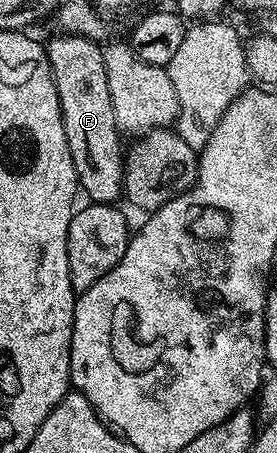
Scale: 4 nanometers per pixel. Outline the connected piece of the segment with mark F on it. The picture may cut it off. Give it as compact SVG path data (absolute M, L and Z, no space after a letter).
M63 33L51 42L46 42L47 58L51 64L51 74L55 79L59 106L63 112L63 126L65 127L65 139L69 143L69 155L73 159L75 179L78 188L87 196L91 203L110 205L120 200L123 193L123 167L125 164L125 145L121 140L121 134L117 127L117 119L113 115L113 99L109 95L109 75L105 75L105 63L103 62L103 49L100 42L91 41L81 35Z

